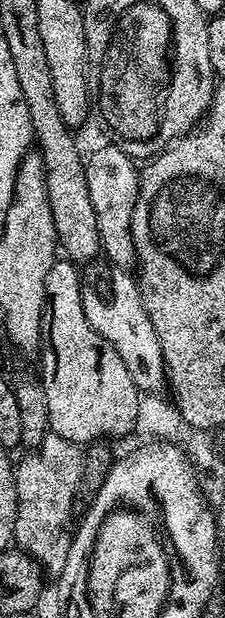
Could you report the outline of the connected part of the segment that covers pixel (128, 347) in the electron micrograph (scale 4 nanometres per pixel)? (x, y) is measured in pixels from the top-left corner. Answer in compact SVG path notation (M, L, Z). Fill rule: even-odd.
M114 268L109 277L109 297L104 297L95 286L82 284L83 315L115 351L119 351L119 359L123 359L123 367L135 379L135 387L142 394L152 394L166 384L165 360L163 347L159 347L159 335L155 335L155 327L151 327L151 319L147 315L147 307L141 298L141 286L132 272Z

